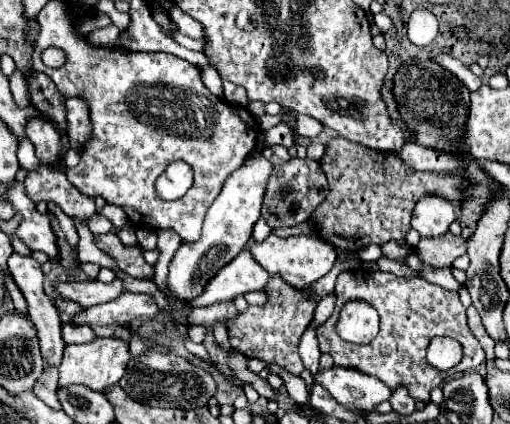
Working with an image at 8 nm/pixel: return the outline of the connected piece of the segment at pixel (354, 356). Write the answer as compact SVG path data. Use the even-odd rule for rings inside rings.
M355 269L355 271L343 271L337 277L335 283L335 295L337 295L337 307L333 315L319 327L317 339L321 353L329 353L335 361L335 365L359 369L361 373L373 375L381 381L385 381L391 389L397 385L405 385L409 389L409 395L415 397L415 401L429 403L429 391L449 375L465 373L471 369L477 369L485 363L485 351L471 333L465 317L465 307L459 301L459 295L455 291L447 291L439 285L427 283L423 277L393 277L391 273L377 273L371 269ZM351 299L363 299L371 303L379 317L381 317L381 329L375 337L375 341L367 345L355 345L343 341L337 331L335 323L339 319L341 307ZM437 335L451 337L461 343L463 347L463 359L459 365L455 365L449 371L439 371L431 367L425 359L425 351L429 347L429 341Z

